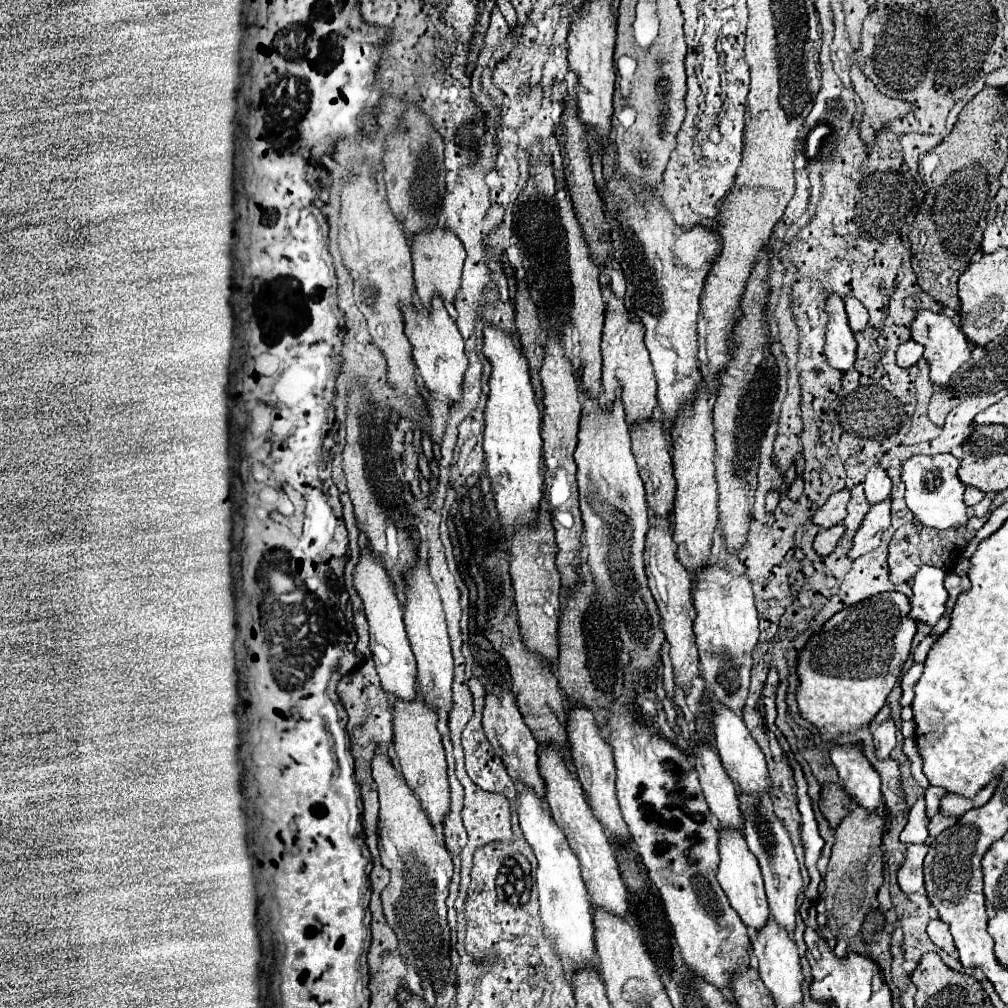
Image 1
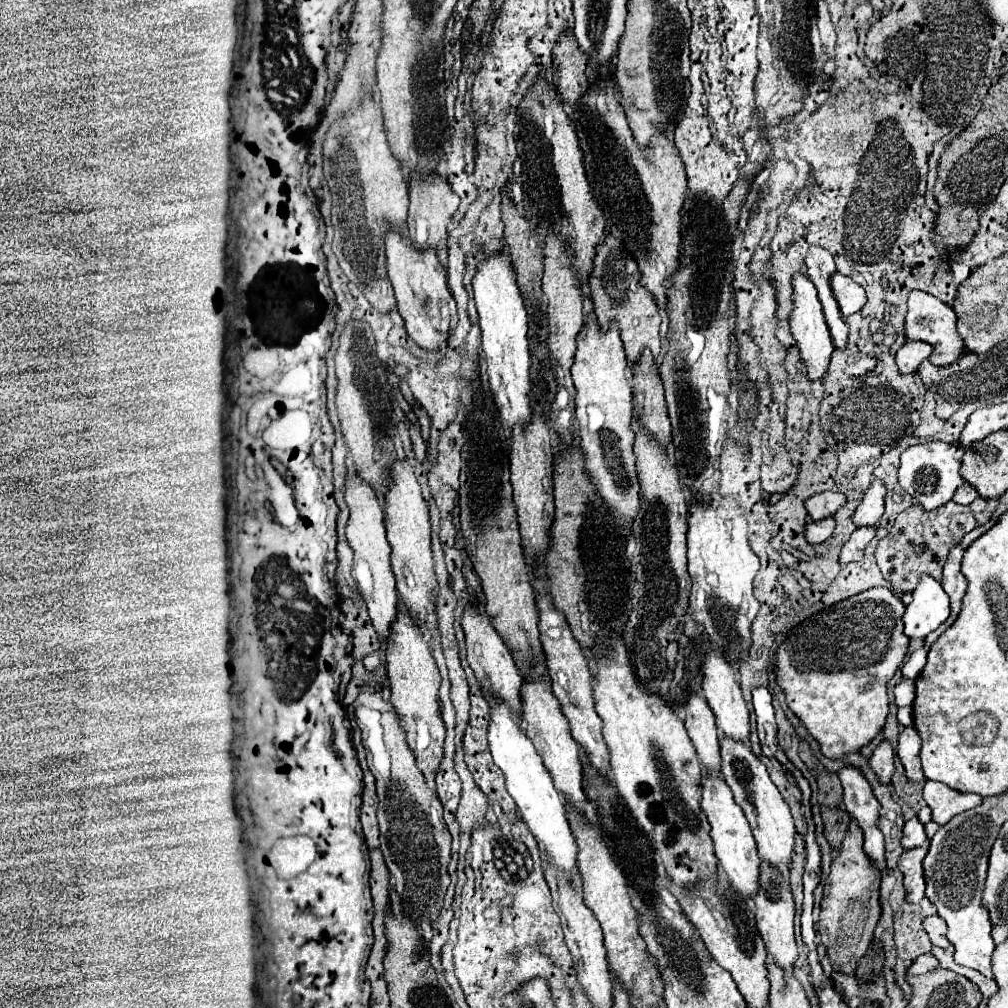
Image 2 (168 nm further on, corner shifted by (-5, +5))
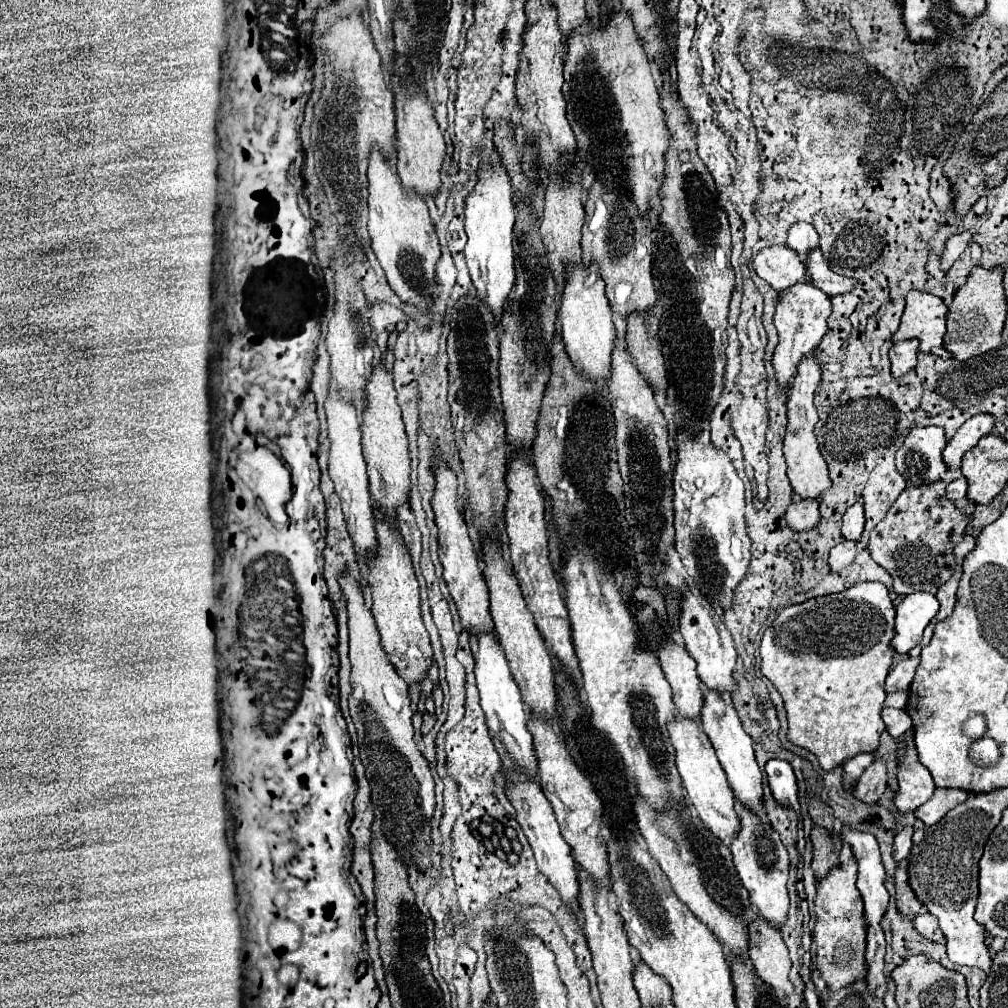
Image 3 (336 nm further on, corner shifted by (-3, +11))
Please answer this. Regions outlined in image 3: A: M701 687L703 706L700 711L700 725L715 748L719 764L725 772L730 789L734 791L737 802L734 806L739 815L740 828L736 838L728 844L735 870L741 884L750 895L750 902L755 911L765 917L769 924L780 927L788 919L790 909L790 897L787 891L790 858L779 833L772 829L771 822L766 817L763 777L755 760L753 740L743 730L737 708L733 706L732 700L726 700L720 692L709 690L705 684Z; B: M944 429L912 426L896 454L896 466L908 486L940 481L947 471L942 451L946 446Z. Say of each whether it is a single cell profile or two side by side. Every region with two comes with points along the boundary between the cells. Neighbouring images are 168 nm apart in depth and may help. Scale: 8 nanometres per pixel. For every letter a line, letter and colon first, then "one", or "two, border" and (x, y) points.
A: two, border (737, 803), (759, 816), (765, 816)
B: one

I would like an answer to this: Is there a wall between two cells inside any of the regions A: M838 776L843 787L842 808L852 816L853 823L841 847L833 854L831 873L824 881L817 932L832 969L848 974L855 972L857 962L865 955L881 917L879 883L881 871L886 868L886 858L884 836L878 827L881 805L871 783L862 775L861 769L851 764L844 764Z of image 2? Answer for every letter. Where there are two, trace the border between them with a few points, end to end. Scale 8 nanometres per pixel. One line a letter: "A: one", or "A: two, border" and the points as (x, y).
A: two, border (853, 823), (862, 831), (863, 850), (880, 871)

